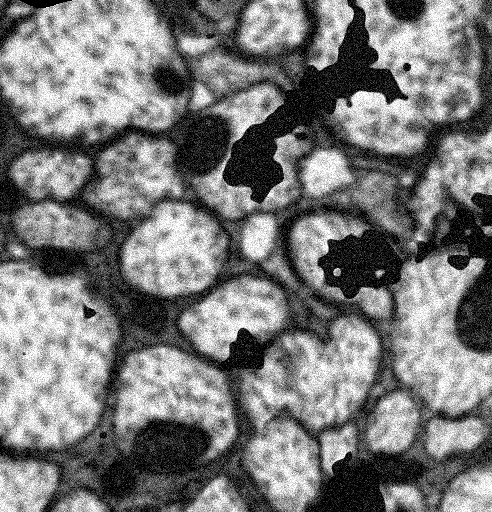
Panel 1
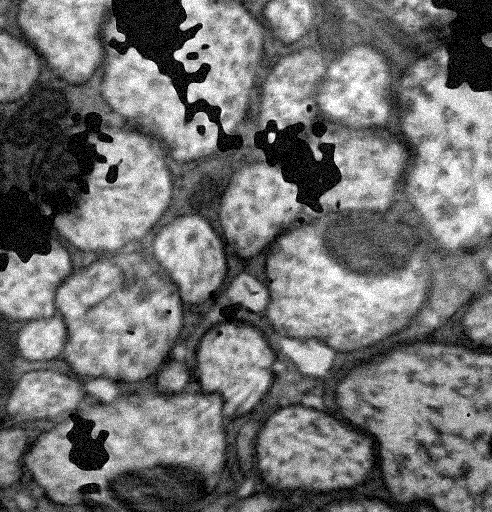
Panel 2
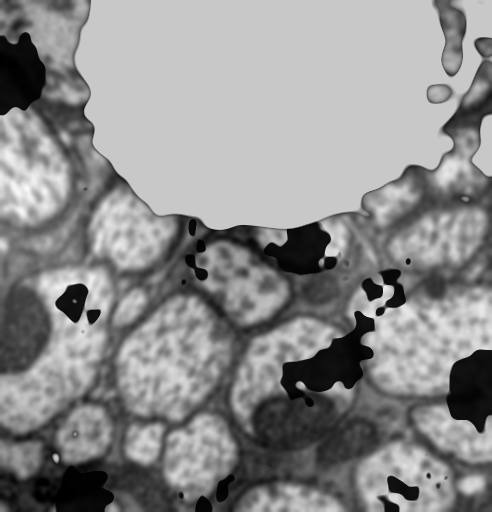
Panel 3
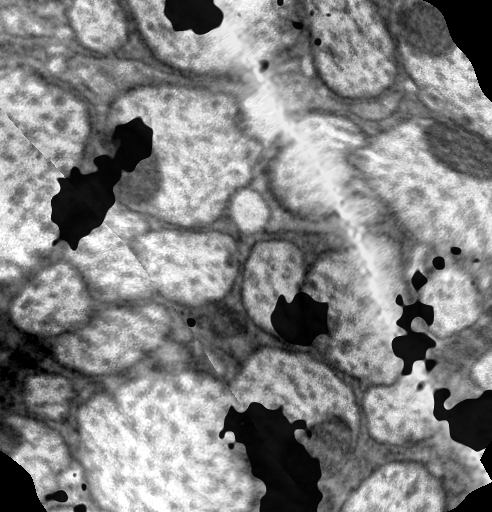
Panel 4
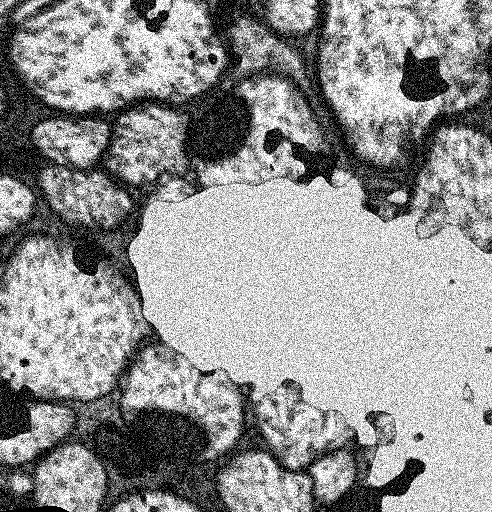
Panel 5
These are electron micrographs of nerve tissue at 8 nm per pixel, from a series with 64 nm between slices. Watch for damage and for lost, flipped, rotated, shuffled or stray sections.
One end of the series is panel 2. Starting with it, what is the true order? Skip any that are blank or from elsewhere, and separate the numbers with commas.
2, 4, 5, 3, 1

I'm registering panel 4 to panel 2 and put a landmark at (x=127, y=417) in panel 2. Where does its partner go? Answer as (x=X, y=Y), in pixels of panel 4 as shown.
(x=436, y=216)

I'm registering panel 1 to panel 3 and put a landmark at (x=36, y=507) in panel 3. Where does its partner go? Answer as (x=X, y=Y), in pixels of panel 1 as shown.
(x=427, y=485)

